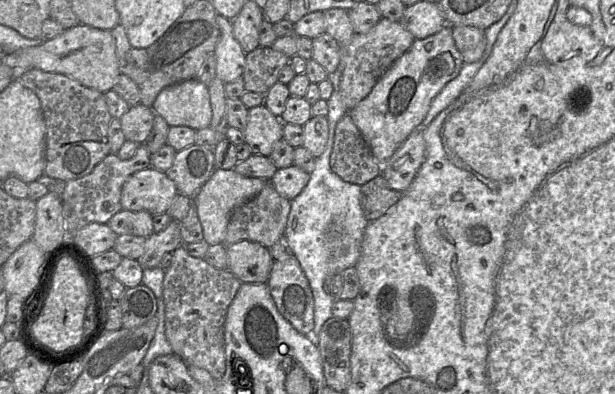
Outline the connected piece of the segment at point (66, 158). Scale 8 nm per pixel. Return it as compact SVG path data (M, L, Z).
M30 69L18 80L38 96L46 125L44 173L56 181L89 174L109 153L110 115L104 93L88 88L63 74Z

